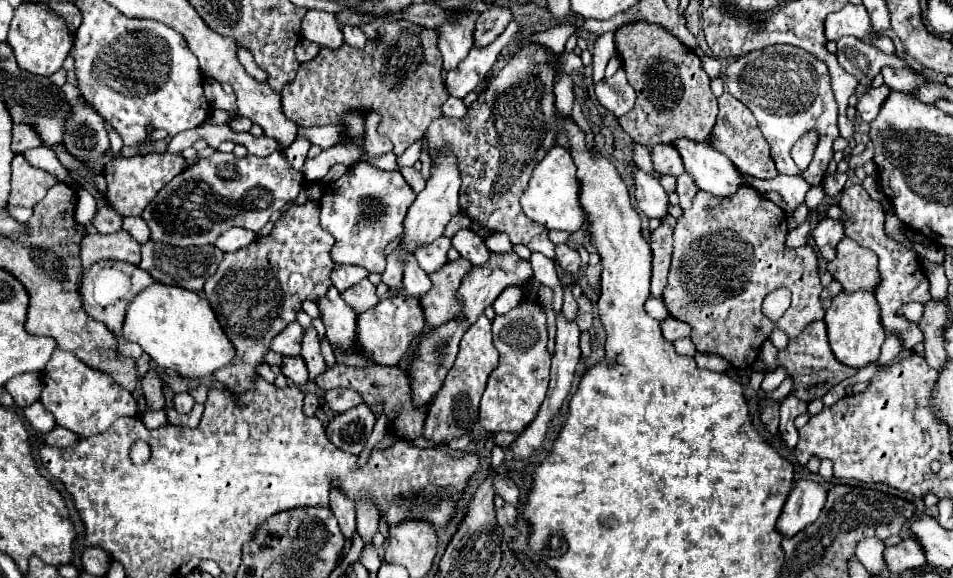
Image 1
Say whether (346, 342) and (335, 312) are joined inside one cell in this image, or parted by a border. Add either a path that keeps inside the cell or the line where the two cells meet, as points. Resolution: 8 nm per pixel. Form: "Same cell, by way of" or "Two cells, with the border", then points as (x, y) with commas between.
Same cell, by way of (344, 340)

